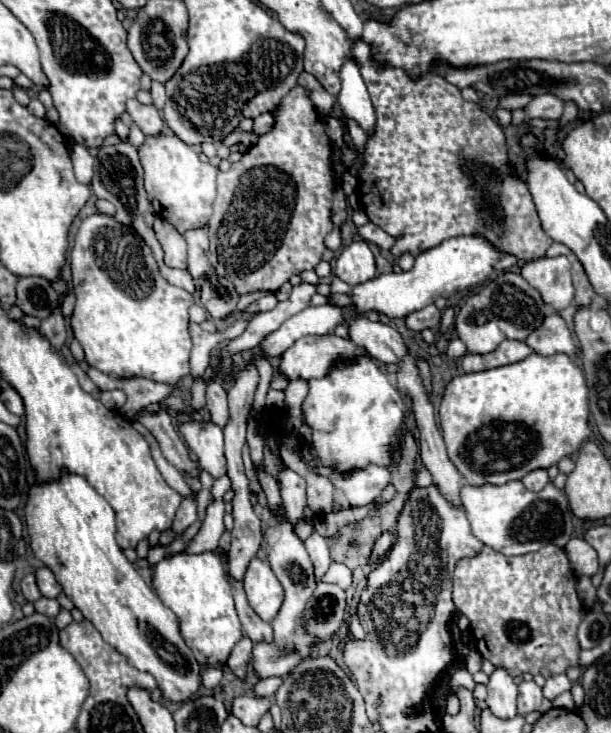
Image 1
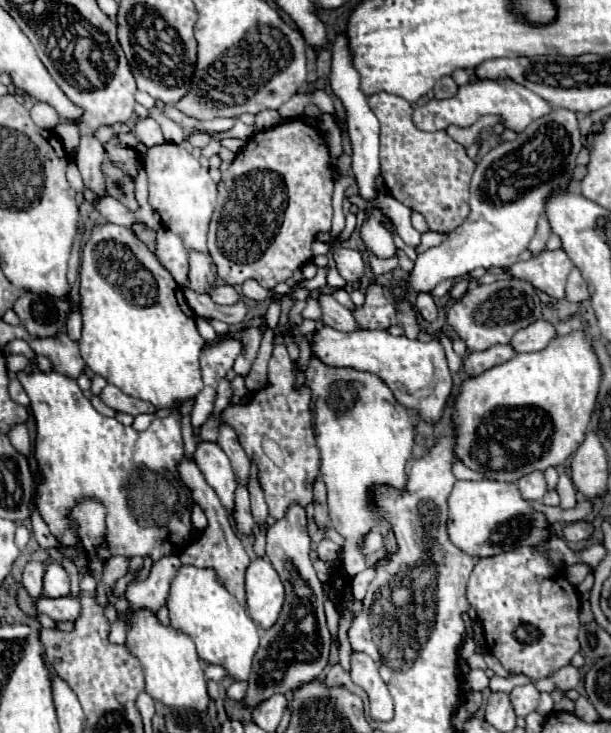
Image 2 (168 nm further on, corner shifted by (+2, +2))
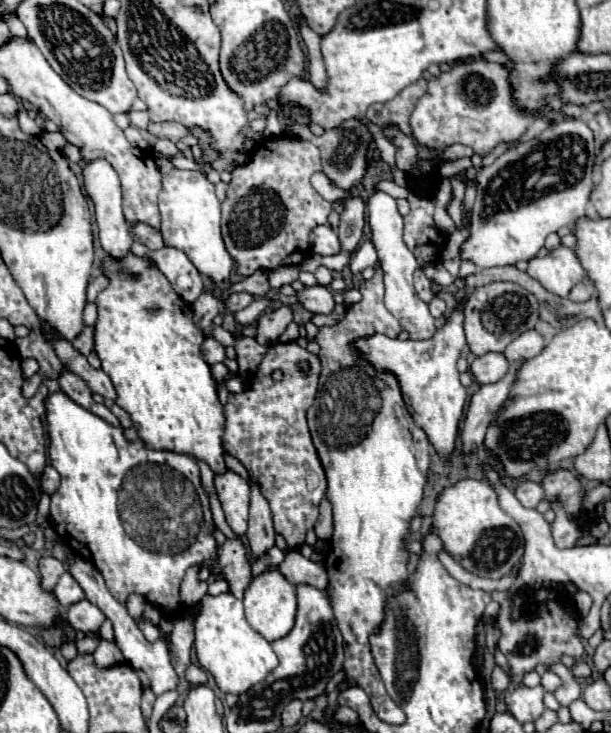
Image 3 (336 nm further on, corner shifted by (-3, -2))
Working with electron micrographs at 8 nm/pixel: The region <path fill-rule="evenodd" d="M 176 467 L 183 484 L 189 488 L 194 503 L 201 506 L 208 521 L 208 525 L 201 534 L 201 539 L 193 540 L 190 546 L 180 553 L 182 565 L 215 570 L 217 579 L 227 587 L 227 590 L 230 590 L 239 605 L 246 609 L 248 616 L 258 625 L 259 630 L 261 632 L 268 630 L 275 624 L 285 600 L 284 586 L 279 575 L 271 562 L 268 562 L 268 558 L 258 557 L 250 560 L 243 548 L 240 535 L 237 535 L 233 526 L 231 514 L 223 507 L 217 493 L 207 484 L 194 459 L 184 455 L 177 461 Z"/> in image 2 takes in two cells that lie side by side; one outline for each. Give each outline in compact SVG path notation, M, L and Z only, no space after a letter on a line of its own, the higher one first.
M184 455L177 461L176 467L183 484L189 488L194 503L201 506L203 512L207 515L208 521L208 525L205 527L203 534L201 534L201 539L193 540L190 546L187 546L183 550L183 553L180 553L182 565L193 565L198 568L211 568L215 570L217 579L227 587L227 590L230 590L231 594L239 602L239 605L245 608L245 572L252 560L250 560L243 548L244 546L241 543L240 535L236 533L236 529L231 520L231 514L223 507L217 493L207 484L203 473L199 470L199 467L197 467L192 457Z
M256 558L245 572L246 611L264 632L275 624L285 600L284 586L268 558Z

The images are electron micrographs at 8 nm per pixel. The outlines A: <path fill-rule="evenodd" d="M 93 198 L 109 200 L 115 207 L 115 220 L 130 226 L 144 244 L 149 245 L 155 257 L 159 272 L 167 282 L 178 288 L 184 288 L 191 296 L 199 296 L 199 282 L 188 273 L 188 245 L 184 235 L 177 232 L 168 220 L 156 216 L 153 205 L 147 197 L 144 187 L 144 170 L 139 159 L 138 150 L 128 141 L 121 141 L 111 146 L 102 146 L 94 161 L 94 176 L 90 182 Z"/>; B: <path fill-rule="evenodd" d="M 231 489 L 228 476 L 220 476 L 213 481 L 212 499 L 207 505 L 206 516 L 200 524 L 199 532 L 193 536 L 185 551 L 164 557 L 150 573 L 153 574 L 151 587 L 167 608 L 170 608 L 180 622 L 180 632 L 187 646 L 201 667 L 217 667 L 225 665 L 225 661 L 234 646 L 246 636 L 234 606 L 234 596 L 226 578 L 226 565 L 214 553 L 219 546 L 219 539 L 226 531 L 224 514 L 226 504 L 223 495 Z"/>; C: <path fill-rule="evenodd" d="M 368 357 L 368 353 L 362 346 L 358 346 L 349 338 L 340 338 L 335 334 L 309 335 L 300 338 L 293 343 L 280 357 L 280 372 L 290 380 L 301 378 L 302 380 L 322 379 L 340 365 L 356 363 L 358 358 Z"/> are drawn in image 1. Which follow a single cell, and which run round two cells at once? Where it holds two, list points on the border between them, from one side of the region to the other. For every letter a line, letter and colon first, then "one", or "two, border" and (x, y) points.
A: two, border (156, 216), (152, 227), (160, 243), (164, 263), (171, 267), (185, 269)
B: two, border (183, 551), (196, 554), (208, 550), (213, 551)
C: one

